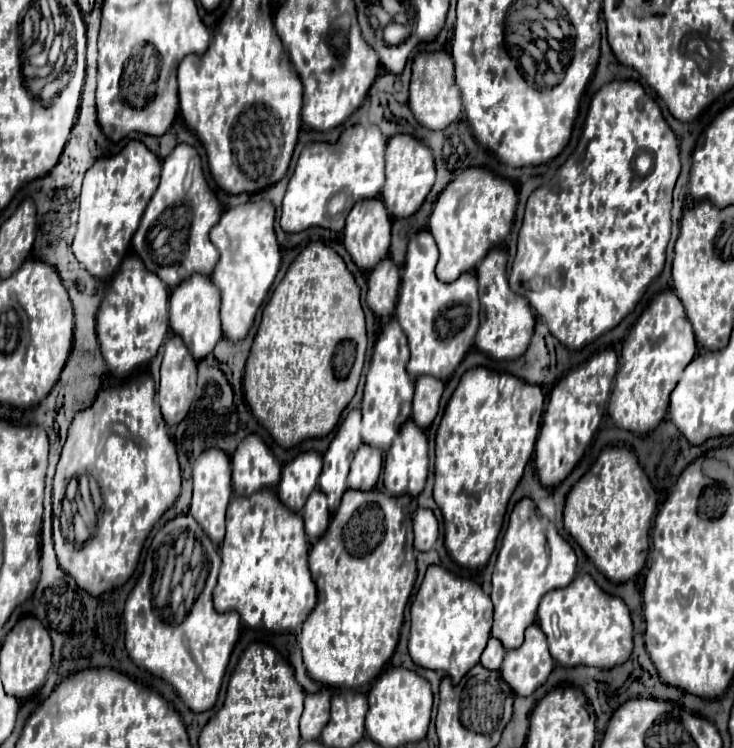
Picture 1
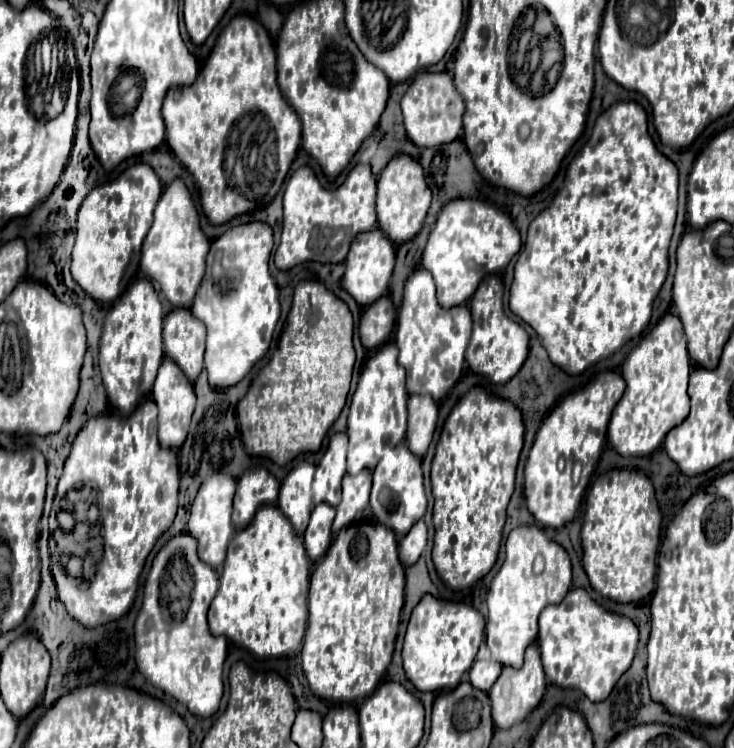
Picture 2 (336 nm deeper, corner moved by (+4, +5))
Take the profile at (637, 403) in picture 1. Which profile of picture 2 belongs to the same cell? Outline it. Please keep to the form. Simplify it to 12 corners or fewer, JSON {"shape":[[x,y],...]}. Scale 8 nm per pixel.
{"shape":[[664,314],[622,364],[608,424],[648,456],[688,416],[682,322]]}

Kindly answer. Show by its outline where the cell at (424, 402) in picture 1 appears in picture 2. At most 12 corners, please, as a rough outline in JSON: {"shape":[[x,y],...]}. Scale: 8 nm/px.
{"shape":[[430,396],[408,398],[406,444],[424,456],[438,420]]}

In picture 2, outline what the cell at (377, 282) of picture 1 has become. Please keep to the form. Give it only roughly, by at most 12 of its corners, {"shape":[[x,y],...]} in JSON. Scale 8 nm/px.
{"shape":[[390,296],[370,304],[360,320],[366,348],[382,346],[396,322]]}

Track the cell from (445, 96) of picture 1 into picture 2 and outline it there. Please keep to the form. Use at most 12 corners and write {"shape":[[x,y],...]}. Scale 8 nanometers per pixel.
{"shape":[[448,72],[418,74],[402,102],[420,148],[462,136],[464,100]]}

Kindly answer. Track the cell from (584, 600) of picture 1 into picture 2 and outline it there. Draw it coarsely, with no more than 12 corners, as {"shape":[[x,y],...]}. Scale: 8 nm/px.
{"shape":[[584,588],[540,614],[546,678],[604,700],[638,628]]}

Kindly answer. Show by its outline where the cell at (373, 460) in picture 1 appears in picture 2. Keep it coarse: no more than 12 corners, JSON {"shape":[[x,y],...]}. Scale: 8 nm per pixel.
{"shape":[[370,470],[342,480],[342,502],[332,532],[368,506]]}

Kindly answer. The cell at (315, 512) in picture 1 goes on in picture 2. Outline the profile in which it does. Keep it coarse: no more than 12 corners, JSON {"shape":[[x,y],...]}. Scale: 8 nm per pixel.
{"shape":[[316,504],[304,532],[312,560],[324,556],[332,542],[334,508]]}

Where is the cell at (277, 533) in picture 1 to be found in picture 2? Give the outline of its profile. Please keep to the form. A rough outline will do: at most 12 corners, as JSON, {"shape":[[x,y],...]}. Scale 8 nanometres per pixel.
{"shape":[[276,506],[228,544],[214,636],[294,654],[310,558]]}

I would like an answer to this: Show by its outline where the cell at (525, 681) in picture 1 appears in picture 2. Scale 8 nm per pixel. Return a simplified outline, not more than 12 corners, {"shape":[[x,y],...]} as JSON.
{"shape":[[538,644],[522,668],[504,666],[490,688],[498,728],[524,720],[542,700]]}

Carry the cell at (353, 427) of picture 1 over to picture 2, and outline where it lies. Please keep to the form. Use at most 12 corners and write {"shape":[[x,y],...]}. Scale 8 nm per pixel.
{"shape":[[334,434],[316,468],[314,504],[338,506],[346,434]]}

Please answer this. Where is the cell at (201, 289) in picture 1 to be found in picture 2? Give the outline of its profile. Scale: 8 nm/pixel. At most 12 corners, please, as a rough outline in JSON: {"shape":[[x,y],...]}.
{"shape":[[188,310],[164,318],[164,352],[194,382],[206,326]]}

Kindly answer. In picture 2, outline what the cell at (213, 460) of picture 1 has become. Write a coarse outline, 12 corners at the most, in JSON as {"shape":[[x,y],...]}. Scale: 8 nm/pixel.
{"shape":[[214,472],[194,498],[188,532],[218,568],[234,534],[236,480]]}

